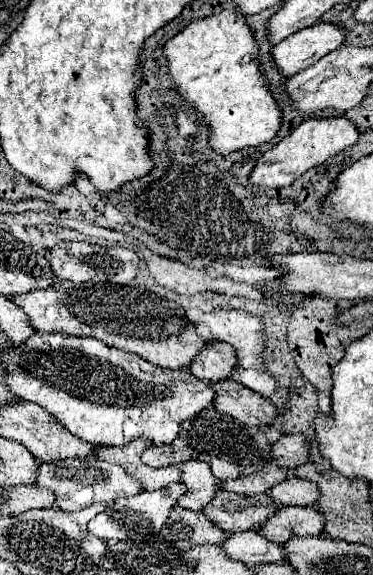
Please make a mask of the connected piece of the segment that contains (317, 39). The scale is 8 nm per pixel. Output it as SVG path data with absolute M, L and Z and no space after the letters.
M316 23L306 29L296 31L294 35L286 37L278 45L272 47L272 61L280 75L292 77L310 65L314 65L318 59L322 59L326 53L340 47L344 41L344 29L332 23Z

